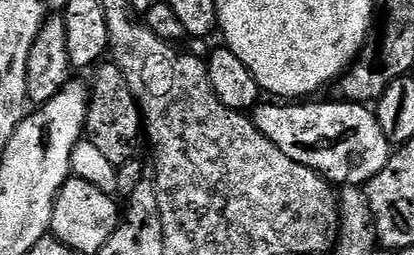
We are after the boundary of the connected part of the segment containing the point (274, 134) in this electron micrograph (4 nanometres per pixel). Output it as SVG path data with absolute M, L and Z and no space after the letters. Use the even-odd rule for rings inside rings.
M322 100L319 104L306 104L310 102L270 102L274 104L265 104L262 102L253 109L252 119L254 125L260 130L260 134L264 134L264 138L268 138L268 142L272 142L280 150L284 150L284 154L288 154L288 158L292 158L292 162L308 166L313 172L318 172L331 182L348 179L357 168L366 167L370 168L371 173L379 172L390 160L392 144L384 134L384 130L380 130L377 115L371 109L369 112L366 109L369 107L365 103L338 100Z

